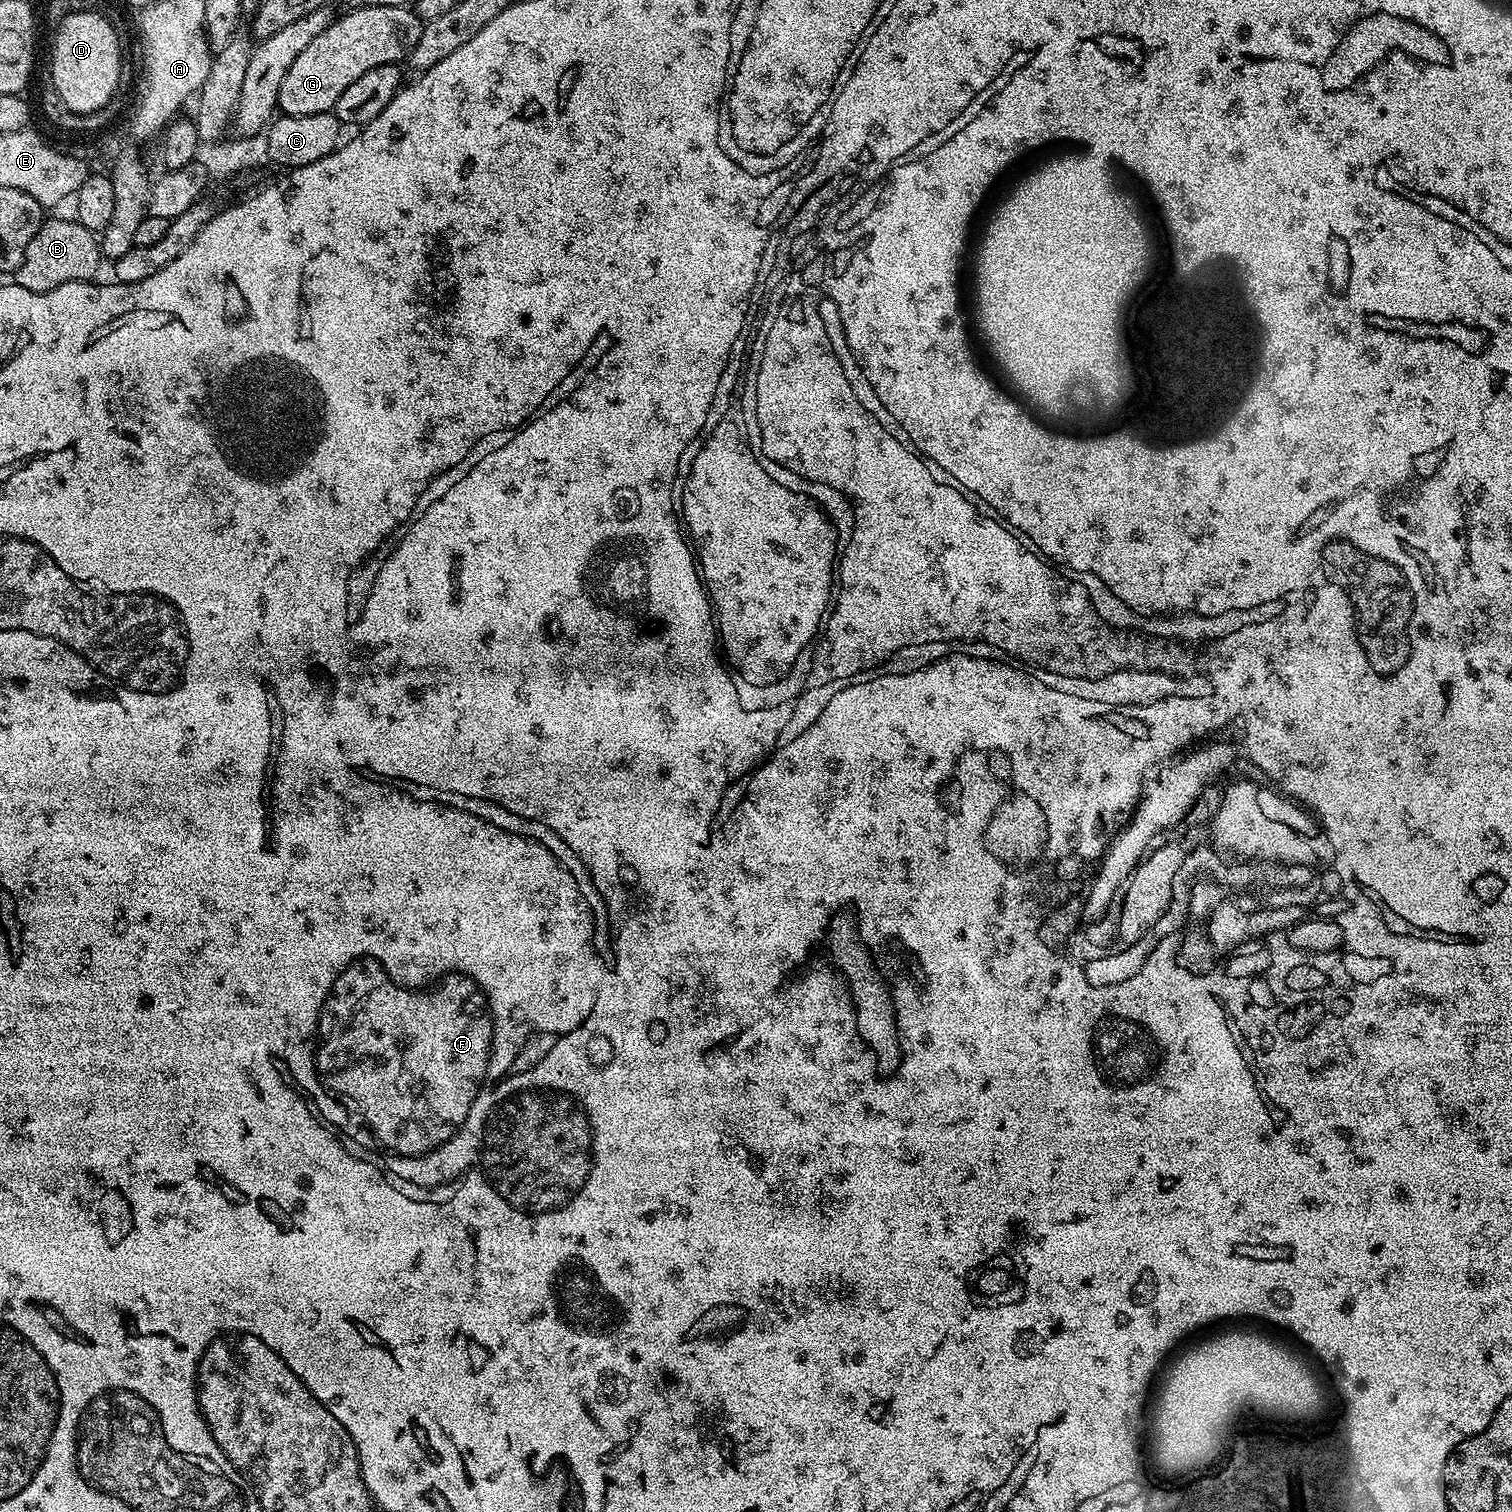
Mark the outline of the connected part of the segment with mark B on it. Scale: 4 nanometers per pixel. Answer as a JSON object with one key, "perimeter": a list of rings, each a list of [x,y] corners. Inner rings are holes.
{"perimeter":[[[48,218],[38,234],[34,234],[30,246],[26,246],[26,258],[22,258],[22,266],[14,274],[14,280],[26,290],[49,292],[66,282],[91,281],[100,264],[102,265],[102,253],[97,233],[86,230],[86,226],[74,218]]]}

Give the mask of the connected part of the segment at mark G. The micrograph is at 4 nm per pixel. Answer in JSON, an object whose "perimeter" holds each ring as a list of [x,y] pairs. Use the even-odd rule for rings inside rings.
{"perimeter":[[[366,6],[353,7],[353,12],[345,16],[337,15],[332,25],[286,70],[286,78],[282,78],[282,86],[278,90],[276,103],[279,111],[286,116],[302,114],[322,114],[335,109],[339,96],[352,85],[362,74],[374,70],[374,66],[400,64],[411,57],[414,46],[418,46],[418,38],[422,34],[424,24],[411,7],[398,6]]]}

